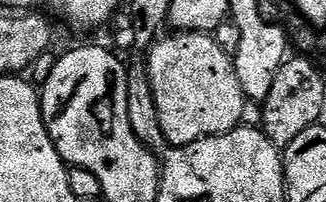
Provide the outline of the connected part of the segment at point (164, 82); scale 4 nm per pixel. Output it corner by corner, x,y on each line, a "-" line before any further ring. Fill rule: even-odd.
183,31
171,35
161,36
146,57
152,98
156,100
165,142
179,147
237,128
246,98
238,83
233,58
218,47
215,36

